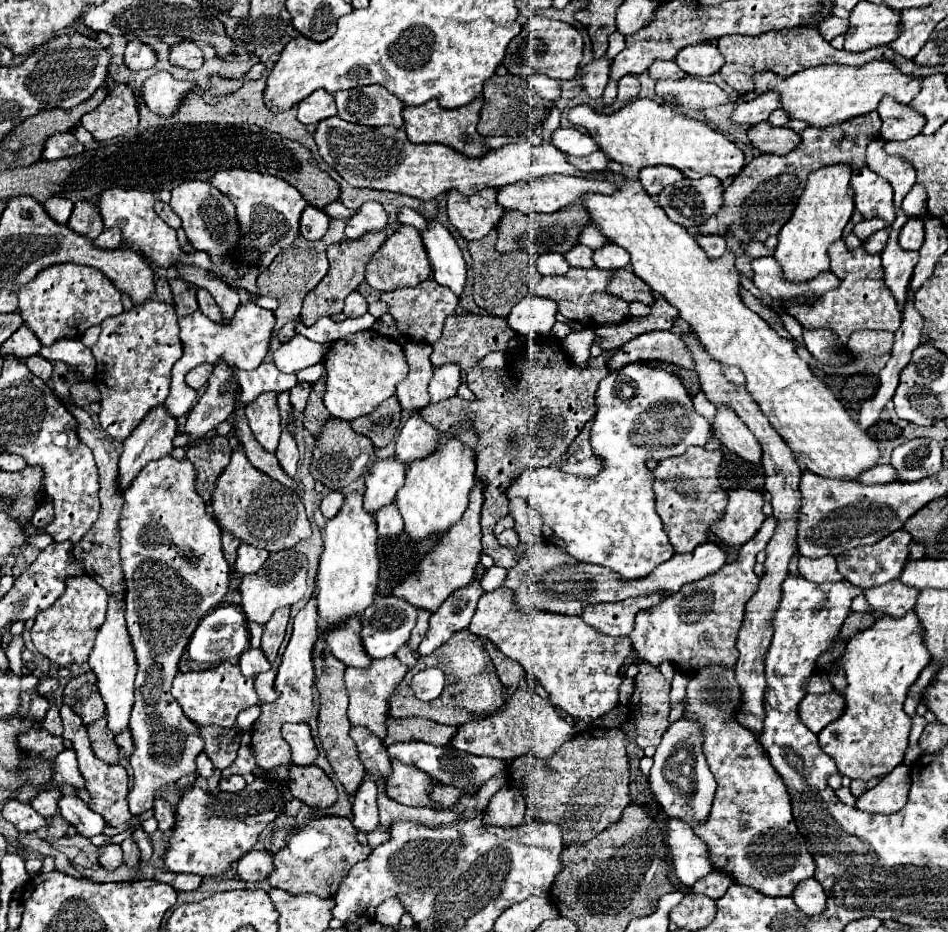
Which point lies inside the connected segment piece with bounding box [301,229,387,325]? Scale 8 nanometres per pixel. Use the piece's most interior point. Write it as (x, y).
(347, 260)

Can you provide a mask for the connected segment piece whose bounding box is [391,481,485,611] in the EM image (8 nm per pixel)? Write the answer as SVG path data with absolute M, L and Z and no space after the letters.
M477 481L475 487L471 489L469 495L469 505L467 511L463 513L463 519L455 525L451 525L441 537L439 543L423 557L419 563L417 571L407 575L393 591L391 595L397 599L403 599L407 603L413 603L415 607L427 609L427 611L437 611L441 603L451 595L451 591L465 587L467 583L473 581L475 567L481 557L481 505L483 505L483 493L485 493L485 483Z

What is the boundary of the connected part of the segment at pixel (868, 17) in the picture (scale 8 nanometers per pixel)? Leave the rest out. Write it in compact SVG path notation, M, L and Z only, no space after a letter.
M861 1L851 11L851 29L845 35L847 51L867 51L877 45L889 45L899 37L901 13L887 7Z

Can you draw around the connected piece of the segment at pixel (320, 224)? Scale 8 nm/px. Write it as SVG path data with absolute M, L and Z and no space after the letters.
M309 205L309 207L305 207L305 211L301 215L299 231L305 239L315 241L315 239L321 239L327 233L327 223L329 223L329 217L323 215L321 209Z

